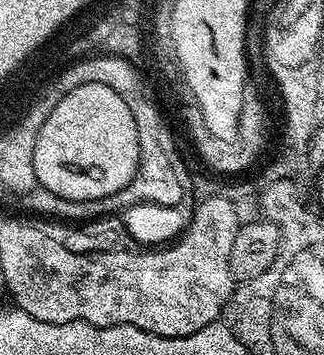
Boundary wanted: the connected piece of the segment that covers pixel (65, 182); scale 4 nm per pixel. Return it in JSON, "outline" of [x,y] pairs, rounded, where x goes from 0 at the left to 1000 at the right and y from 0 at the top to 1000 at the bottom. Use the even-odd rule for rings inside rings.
{"outline":[[[265,234],[210,259],[210,270],[160,304],[111,383],[105,470],[130,532],[173,541],[173,552],[198,552],[198,563],[309,563],[370,541],[370,530],[401,515],[426,470],[420,346],[395,293],[346,248],[309,234]]]}

